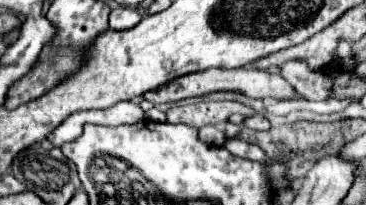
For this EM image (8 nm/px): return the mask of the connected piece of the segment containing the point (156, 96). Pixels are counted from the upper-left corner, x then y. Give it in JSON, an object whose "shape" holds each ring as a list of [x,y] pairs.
{"shape":[[[240,67],[240,69],[210,69],[210,71],[198,71],[198,73],[190,73],[184,77],[178,77],[154,91],[148,91],[144,95],[146,101],[154,103],[154,105],[162,105],[162,103],[174,103],[186,97],[198,97],[198,95],[206,95],[212,91],[242,91],[248,97],[254,99],[264,99],[264,97],[274,97],[274,99],[294,99],[298,95],[294,95],[294,89],[280,77],[280,75],[272,75],[268,71],[258,71],[258,69],[248,69],[248,67]]]}

